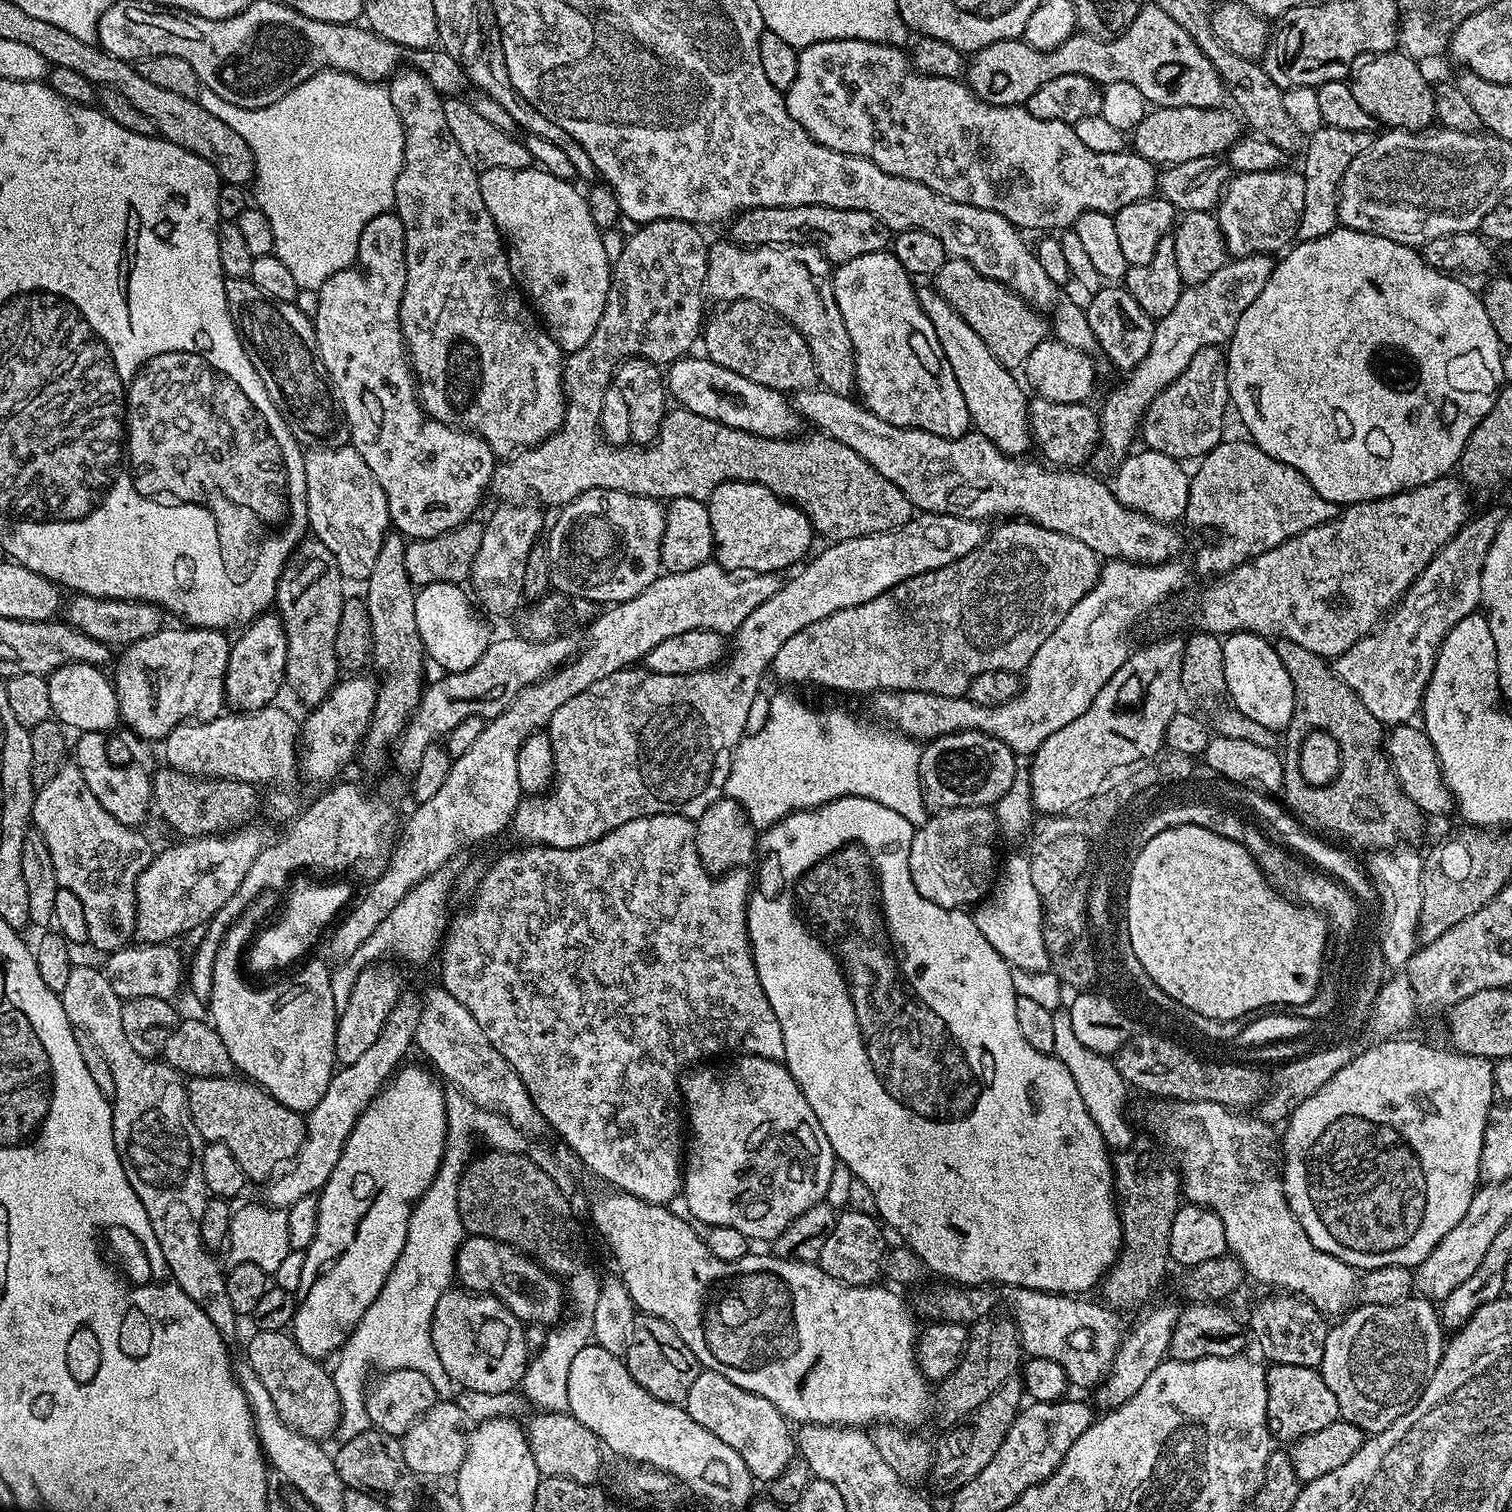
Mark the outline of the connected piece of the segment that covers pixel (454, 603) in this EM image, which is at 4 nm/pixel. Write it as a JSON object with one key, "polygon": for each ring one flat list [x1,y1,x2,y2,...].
{"polygon":[[450,582,423,585,416,593,414,618,418,618,418,634,422,638,425,657,444,668,440,670,445,673,470,670,470,666,474,666,478,658,486,654,490,643,489,621,461,585]]}

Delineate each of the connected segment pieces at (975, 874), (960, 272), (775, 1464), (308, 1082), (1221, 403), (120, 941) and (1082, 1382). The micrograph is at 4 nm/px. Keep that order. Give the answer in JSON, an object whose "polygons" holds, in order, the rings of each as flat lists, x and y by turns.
{"polygons":[[[991,807,946,808,929,815,928,821,913,831,912,845,910,846,910,874,918,894,922,894,922,898,943,908,964,910,969,907,967,904,971,904,971,906,980,904,991,891,994,873,998,868,996,828,998,832,996,813]],[[950,258,936,271,934,287,950,306,954,306,970,330,986,342,990,354,998,358,1008,369,1019,369,1030,357,1030,352,1042,342,1050,332,1045,317,1029,306,1018,294,993,280,987,280,970,262]],[[701,1370,698,1378,694,1378,694,1386,690,1386,686,1407,698,1426,710,1430,714,1438,722,1438,726,1446,738,1450,742,1462,746,1462,750,1474,757,1481,769,1482,778,1478,797,1455,794,1432,788,1429,791,1427,784,1415,766,1402,766,1398,742,1390,742,1386,734,1386,734,1382,722,1378,722,1374]],[[245,914,235,920,218,946,210,1023,226,1045,237,1073,265,1088,282,1106,307,1114,322,1102,322,1094,326,1094,326,1086,330,1086,332,1073,338,1068,334,1046,338,996,336,1000,332,976,320,960,310,961,305,968,297,967,297,972,281,984,251,988,240,977,242,957,254,936,250,917]],[[1193,362,1187,370,1178,374,1178,378,1174,378,1174,382,1170,382,1170,386,1161,390,1144,413,1143,447,1181,462,1188,462,1191,456,1203,458,1225,439,1224,411,1229,411,1229,408,1227,367,1203,368,1200,362]],[[65,762,46,782,46,786,35,789,32,797,32,819,35,831,42,834,46,842,46,850,50,852,50,862,54,862,54,874,61,888,74,892,82,902,86,920,89,945,93,945,103,954,111,954,123,948,133,939,136,931,136,882,135,879,120,880,128,872,128,867,136,860,134,866,137,873,146,870,152,861,154,847,146,837,133,825,118,822,114,814,106,814,102,804,94,794,90,794,90,786,86,786,86,778,82,778,82,770,74,762]],[[1009,1287,1007,1292,1007,1315,1015,1320,1020,1347,1029,1357,1050,1358,1050,1362,1058,1362,1058,1366,1066,1370,1069,1385,1073,1389,1095,1389,1112,1371,1112,1363,1122,1339,1119,1311,1088,1300,1092,1298,1077,1298,1072,1294,1014,1287]]]}

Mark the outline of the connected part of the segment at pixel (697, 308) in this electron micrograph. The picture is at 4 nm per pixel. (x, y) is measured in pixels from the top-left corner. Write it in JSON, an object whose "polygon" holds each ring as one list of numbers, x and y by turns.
{"polygon":[[655,220,649,224,639,225,635,229,636,233,624,244,624,249,620,252,620,257,615,257,612,264,612,288,608,291,608,307,605,308,594,334,590,334,590,342,586,342,587,348,592,348,592,352,600,352,604,356,604,364,608,373,615,373,616,367,628,360,632,356,641,356,647,360,652,360,661,366,667,365,673,358,687,356,697,347,698,341,702,336,702,325,706,320,704,312,704,300,706,301,706,270,708,269,708,249,709,241,704,241,704,236,699,227,695,224,688,224,685,220]]}

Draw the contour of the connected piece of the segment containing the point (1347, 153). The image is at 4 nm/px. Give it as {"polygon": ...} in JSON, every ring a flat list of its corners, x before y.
{"polygon":[[1327,126,1307,137,1306,147,1302,152,1302,155,1304,154,1302,175,1305,182,1305,206,1301,220,1297,224,1295,237,1297,241,1322,238,1338,227,1341,223,1340,187,1342,178,1346,174,1350,162,1354,162,1354,158,1358,158,1358,154,1362,154,1362,150,1370,150,1376,137,1375,131,1355,132]]}

